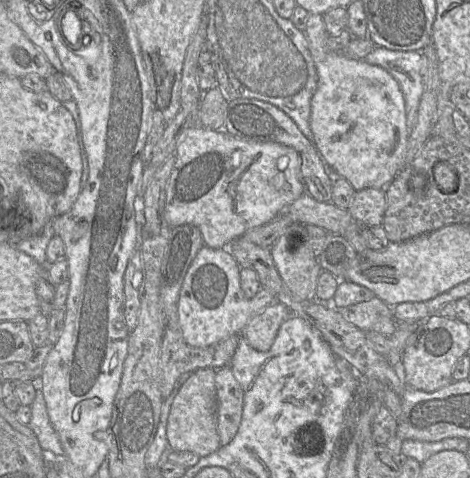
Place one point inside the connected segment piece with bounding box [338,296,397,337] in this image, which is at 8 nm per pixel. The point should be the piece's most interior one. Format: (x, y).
(375, 315)

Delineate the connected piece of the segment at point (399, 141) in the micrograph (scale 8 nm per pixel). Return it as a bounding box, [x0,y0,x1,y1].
[305,15,409,191]

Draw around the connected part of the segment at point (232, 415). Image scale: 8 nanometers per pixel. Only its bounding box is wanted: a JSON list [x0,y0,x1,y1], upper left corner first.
[215,366,244,445]

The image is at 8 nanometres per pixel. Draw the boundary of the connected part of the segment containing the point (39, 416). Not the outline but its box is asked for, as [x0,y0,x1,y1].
[28,377,64,455]

